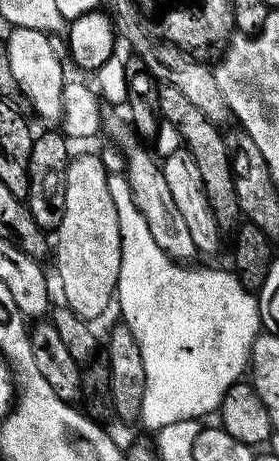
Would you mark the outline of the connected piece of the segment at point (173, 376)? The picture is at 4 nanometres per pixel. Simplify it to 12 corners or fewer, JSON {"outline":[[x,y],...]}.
{"outline":[[125,173],[116,306],[144,356],[141,425],[217,411],[258,299],[152,240]]}

